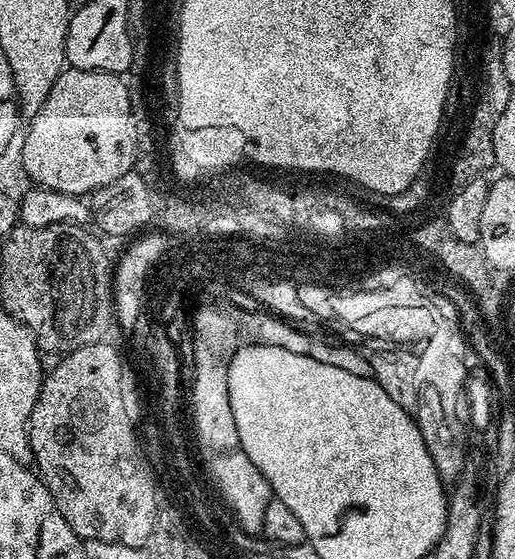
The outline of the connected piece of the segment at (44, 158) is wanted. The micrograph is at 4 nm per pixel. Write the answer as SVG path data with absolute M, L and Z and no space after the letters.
M66 68L59 79L55 79L55 87L51 87L47 103L43 103L43 107L39 107L37 114L28 122L29 130L28 125L24 130L21 165L33 180L32 184L55 192L68 190L72 193L105 184L105 181L113 180L124 172L130 158L129 114L133 105L129 93L128 84L118 74Z

